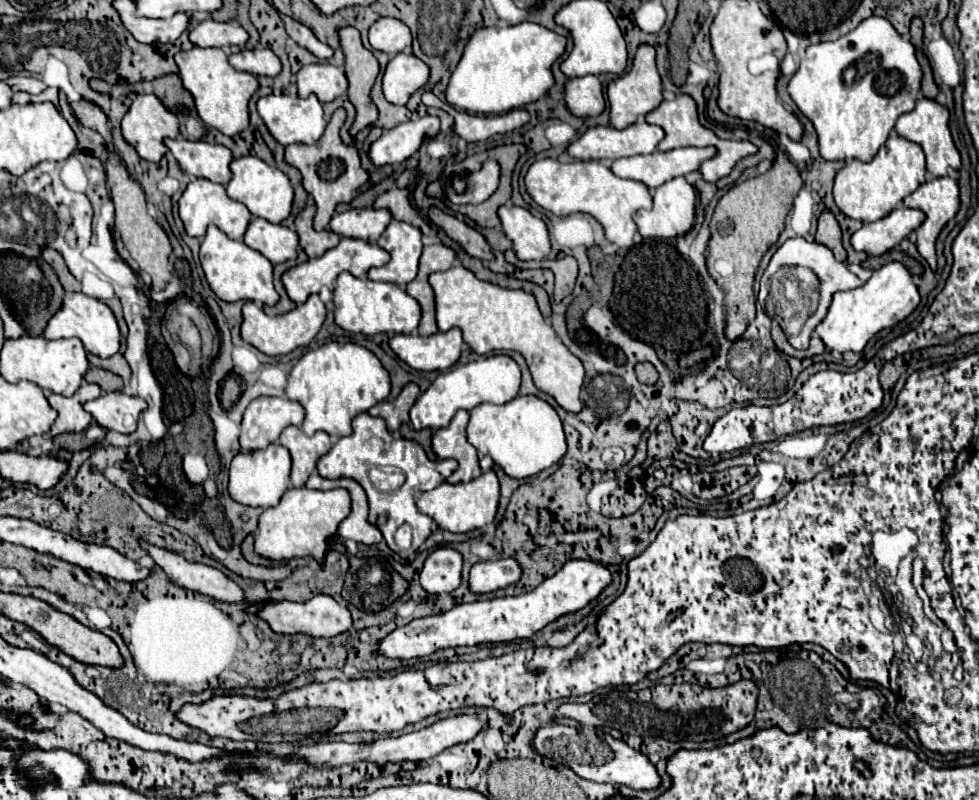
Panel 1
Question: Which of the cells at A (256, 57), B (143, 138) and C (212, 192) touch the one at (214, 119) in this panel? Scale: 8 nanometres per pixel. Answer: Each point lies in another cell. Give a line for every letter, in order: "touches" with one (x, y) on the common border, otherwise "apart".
A: touches (240, 69)
B: apart
C: apart

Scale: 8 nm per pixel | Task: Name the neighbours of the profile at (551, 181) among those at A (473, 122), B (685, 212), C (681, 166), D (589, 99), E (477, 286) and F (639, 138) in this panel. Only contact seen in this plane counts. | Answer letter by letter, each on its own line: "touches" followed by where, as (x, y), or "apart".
A: apart
B: touches (642, 208)
C: touches (629, 178)
D: apart
E: apart
F: touches (586, 160)

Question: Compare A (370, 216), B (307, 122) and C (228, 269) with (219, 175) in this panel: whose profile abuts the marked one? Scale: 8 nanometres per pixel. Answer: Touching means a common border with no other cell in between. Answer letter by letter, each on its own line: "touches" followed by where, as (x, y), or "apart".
A: apart
B: apart
C: apart

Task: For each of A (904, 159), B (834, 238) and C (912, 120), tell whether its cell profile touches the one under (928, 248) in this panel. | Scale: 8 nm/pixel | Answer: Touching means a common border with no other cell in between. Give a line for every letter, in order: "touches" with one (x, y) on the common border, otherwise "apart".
A: touches (913, 191)
B: apart
C: touches (940, 176)

